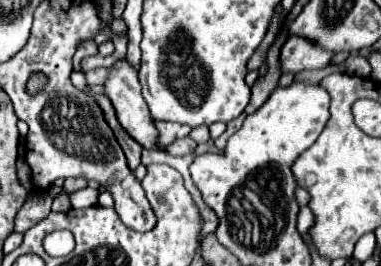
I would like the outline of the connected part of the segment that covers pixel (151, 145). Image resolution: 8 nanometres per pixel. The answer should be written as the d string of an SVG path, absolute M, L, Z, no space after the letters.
M119 60L111 68L105 90L117 110L119 124L125 128L125 132L147 150L165 150L163 146L159 146L159 132L141 96L137 72L125 60Z

